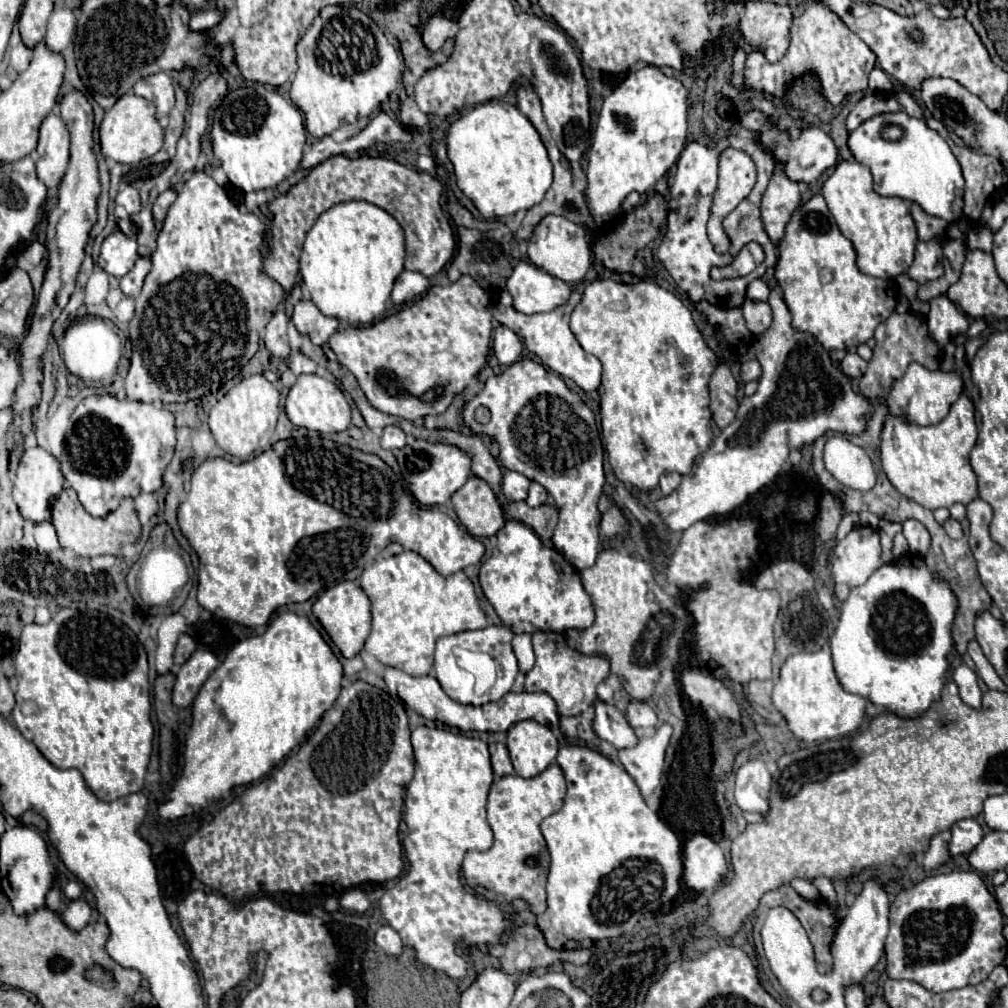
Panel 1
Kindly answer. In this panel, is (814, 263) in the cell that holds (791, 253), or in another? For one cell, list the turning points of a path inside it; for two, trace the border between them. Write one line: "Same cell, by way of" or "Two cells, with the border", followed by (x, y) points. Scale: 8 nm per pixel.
Same cell, by way of (802, 256)

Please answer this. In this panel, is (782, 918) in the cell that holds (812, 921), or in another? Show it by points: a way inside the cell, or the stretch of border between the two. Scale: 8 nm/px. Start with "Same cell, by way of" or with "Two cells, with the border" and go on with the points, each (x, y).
Two cells, with the border (777, 907), (781, 906), (789, 909), (799, 919), (813, 944), (817, 969), (825, 975)

